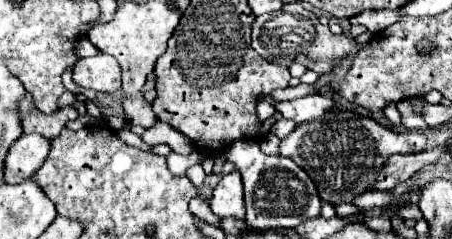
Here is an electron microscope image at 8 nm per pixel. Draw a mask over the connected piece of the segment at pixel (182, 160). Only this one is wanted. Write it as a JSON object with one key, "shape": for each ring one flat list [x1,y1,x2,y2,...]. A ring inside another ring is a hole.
{"shape":[[198,151,190,153,190,155,178,155,178,153,170,153,168,157,168,169,174,173,174,175,184,175,192,165,196,163,202,163,202,155]]}

